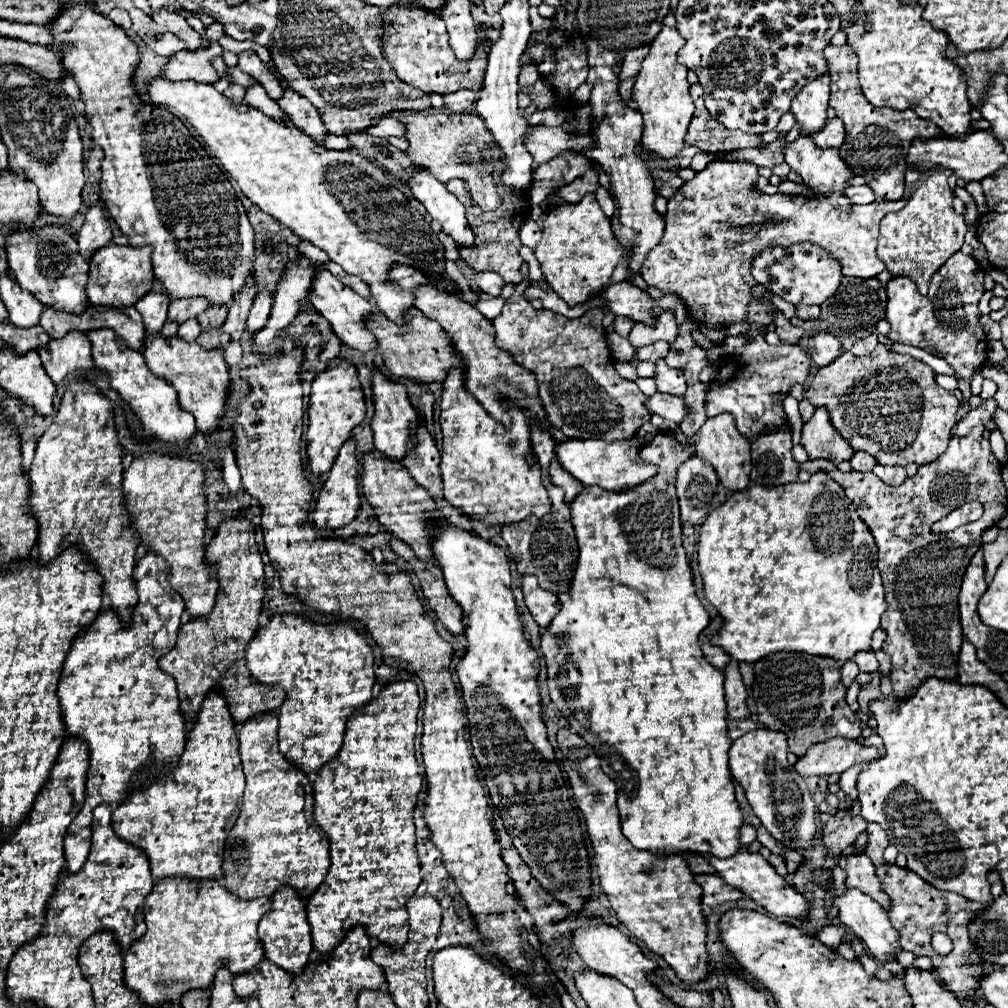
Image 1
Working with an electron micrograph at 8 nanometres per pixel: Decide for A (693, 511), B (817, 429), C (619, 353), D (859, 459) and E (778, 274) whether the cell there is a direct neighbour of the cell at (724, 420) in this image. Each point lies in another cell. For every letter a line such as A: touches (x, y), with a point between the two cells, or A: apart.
A: touches (710, 464)
B: apart
C: apart
D: apart
E: apart

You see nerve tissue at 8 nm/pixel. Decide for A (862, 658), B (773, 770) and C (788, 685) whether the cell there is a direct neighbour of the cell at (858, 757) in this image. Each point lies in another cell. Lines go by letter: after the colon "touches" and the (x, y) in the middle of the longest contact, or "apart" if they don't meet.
A: apart
B: touches (797, 772)
C: touches (824, 741)

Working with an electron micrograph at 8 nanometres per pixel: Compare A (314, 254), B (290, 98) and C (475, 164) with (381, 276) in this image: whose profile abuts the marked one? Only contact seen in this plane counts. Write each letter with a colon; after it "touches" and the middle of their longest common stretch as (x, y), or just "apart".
A: touches (317, 247)
B: touches (306, 134)
C: apart

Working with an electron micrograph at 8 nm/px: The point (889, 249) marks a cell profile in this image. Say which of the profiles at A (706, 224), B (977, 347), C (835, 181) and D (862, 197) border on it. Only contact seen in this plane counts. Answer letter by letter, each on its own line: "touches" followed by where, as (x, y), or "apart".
A: touches (878, 235)
B: touches (931, 276)
C: apart
D: apart

